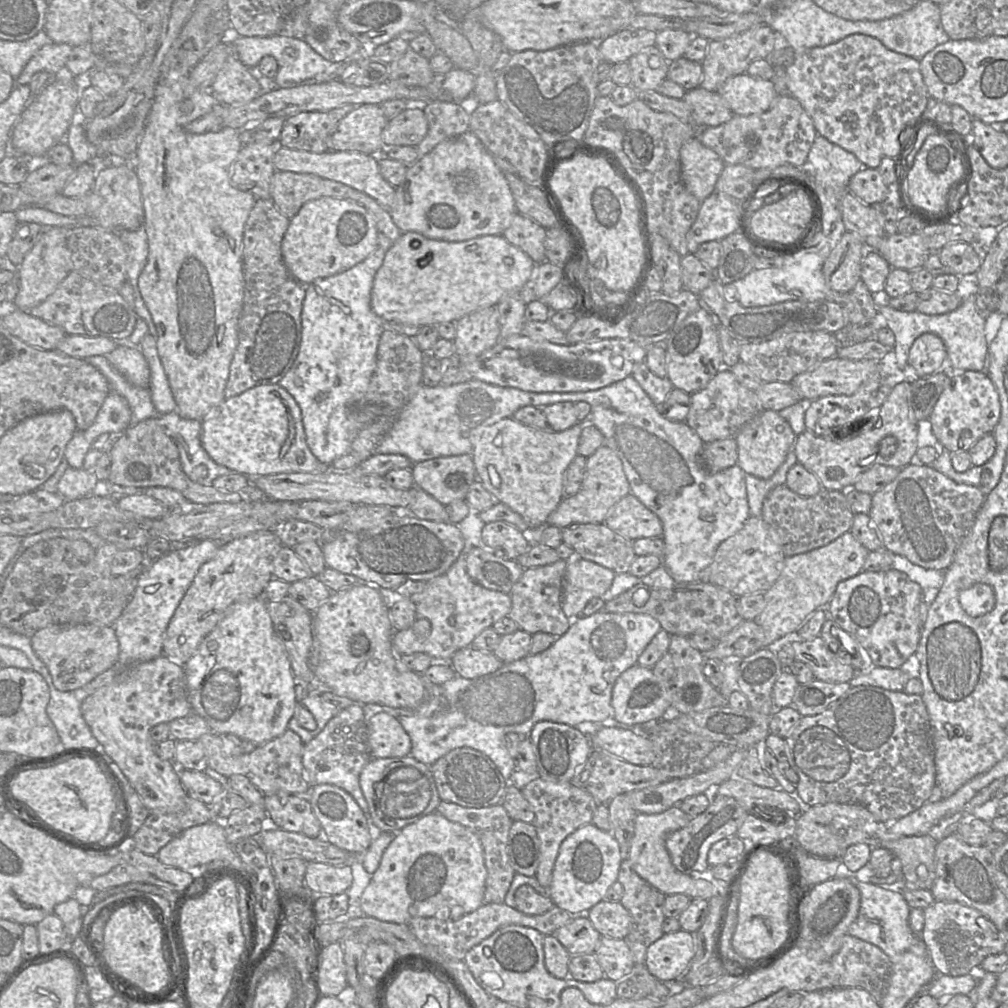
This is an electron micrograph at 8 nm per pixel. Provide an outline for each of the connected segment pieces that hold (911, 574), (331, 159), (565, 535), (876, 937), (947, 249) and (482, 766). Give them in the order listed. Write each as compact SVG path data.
M894 555L891 567L905 573L912 581L921 587L923 591L923 601L925 601L929 607L942 586L944 571L926 569L911 563L900 555Z
M278 145L273 164L277 171L315 174L325 179L341 182L374 198L384 208L390 208L395 200L395 187L380 174L378 160L372 155L362 152L326 151L314 153L288 149Z
M575 523L562 528L561 531L563 543L574 550L576 557L597 563L616 574L627 573L636 558L633 541L609 529L605 523Z
M857 871L854 874L849 874L851 881L860 892L860 906L857 918L848 927L847 934L857 937L861 940L876 945L891 959L899 954L910 950L916 954L924 954L928 956L928 949L920 936L915 935L909 926L910 906L905 900L899 889L887 890L878 885L867 881L864 872Z
M954 242L944 246L939 251L939 257L948 274L961 276L976 273L982 263L982 258L971 244Z
M468 747L450 751L432 764L431 770L441 801L463 807L483 808L497 805L502 802L508 785L487 755Z

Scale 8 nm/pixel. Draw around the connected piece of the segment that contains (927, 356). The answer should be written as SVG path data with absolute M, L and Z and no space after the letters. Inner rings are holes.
M927 332L913 342L908 356L908 368L912 375L922 377L936 372L947 357L942 339Z

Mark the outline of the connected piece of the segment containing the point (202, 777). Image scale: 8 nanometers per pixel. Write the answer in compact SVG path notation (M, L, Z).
M180 769L178 775L187 795L206 805L212 803L223 790L223 786L204 771Z

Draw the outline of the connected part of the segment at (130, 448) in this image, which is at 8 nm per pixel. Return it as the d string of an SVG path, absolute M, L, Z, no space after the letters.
M158 415L128 426L109 451L111 471L109 481L126 487L168 487L179 491L191 504L237 503L244 500L242 493L231 493L193 482L182 470L176 443L158 423Z

